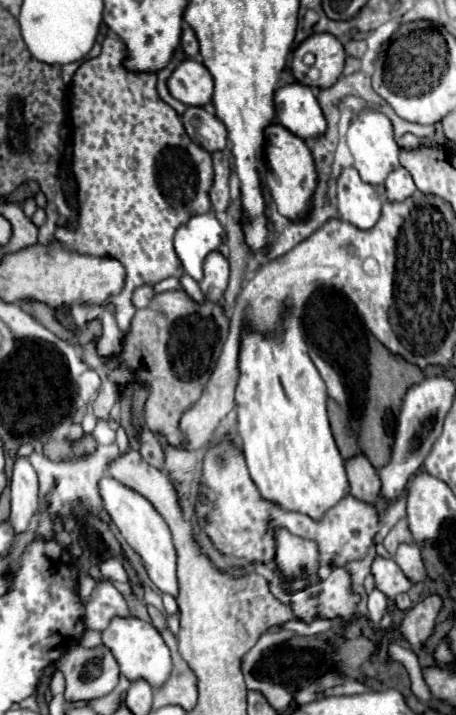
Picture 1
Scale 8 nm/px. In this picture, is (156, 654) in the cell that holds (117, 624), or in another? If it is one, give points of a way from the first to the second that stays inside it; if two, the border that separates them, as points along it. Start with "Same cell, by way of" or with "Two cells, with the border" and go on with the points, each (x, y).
Same cell, by way of (141, 643)

